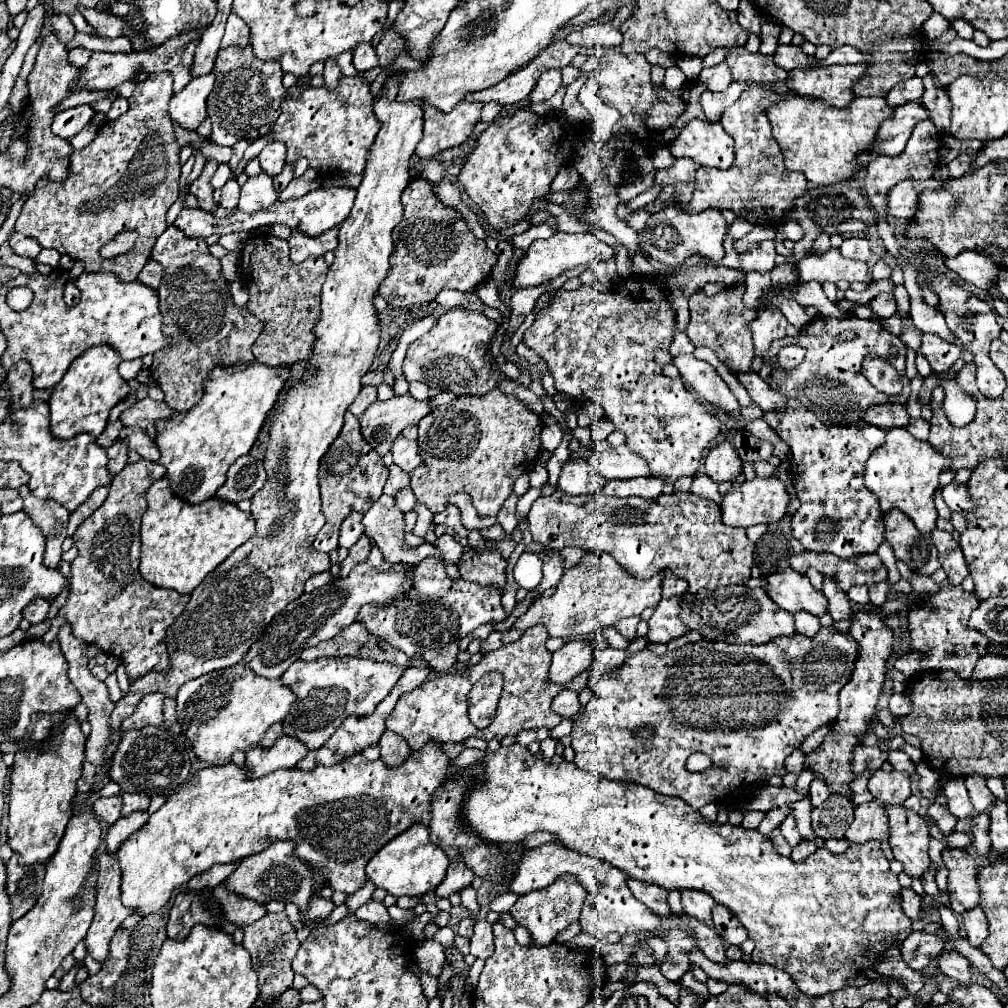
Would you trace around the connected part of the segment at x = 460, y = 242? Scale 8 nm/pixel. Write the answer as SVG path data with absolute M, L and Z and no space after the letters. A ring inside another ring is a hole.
M412 180L402 194L402 204L404 220L392 232L396 244L390 256L392 268L380 286L380 296L384 296L390 306L420 306L432 302L440 290L452 288L468 292L488 278L496 264L496 254L466 228L466 222L454 208L448 208L438 200L430 182Z

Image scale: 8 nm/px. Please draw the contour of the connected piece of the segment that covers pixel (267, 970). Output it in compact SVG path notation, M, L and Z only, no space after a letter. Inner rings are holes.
M284 912L266 914L264 918L256 920L254 924L244 926L244 948L252 956L252 968L258 974L258 984L260 984L262 996L278 998L284 990L288 990L292 986L294 970L290 964L298 952L298 946L300 946L300 942L296 938L296 930Z

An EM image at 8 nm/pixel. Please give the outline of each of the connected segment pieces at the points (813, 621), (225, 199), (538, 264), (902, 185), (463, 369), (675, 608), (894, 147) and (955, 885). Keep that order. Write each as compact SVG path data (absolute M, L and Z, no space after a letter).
M796 612L794 614L794 626L798 634L804 636L816 636L816 632L820 630L820 622L816 616L810 616L810 612Z
M230 178L230 180L224 184L224 188L222 188L220 206L222 206L222 208L228 208L228 210L236 208L236 206L238 206L238 196L240 196L240 186L238 186L238 182L236 182L234 178Z
M558 232L548 240L536 240L532 242L532 246L528 248L528 252L520 258L520 262L516 264L516 274L512 278L512 286L514 288L526 288L526 286L538 286L544 282L550 282L552 278L560 276L562 272L580 266L580 264L592 264L596 262L604 262L610 260L614 256L614 250L600 242L594 234L590 232L582 232L582 234L566 234L566 232Z
M934 178L930 180L904 180L898 182L888 196L888 214L900 220L910 220L914 212L918 210L918 194L926 188L938 188L942 182L936 182Z
M468 308L448 310L438 318L430 332L418 338L406 352L404 378L408 382L424 382L434 392L452 392L456 396L484 396L494 390L506 376L490 364L488 342L496 334L496 322Z
M668 598L662 600L662 606L656 608L652 618L648 620L650 630L648 630L648 640L658 642L658 644L668 644L674 638L680 638L690 632L686 624L682 624L680 618L680 602L682 598Z
M918 102L894 108L894 116L884 120L878 130L878 144L874 144L874 152L862 152L862 156L858 156L858 166L866 168L872 160L876 160L876 156L898 156L904 150L914 126L926 118L928 112Z
M944 848L944 864L948 866L948 896L950 908L962 916L964 912L978 906L978 882L976 882L976 864L974 858L964 850Z

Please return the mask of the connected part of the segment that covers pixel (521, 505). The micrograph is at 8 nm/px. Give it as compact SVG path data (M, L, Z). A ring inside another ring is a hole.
M530 488L530 490L518 500L518 508L516 508L516 510L518 510L518 524L526 520L532 502L534 502L538 496L540 496L540 488Z

